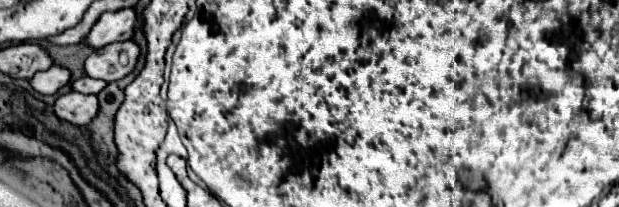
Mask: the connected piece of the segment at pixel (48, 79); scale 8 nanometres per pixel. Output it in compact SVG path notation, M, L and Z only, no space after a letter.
M56 64L54 68L38 72L30 82L32 82L32 88L40 94L56 94L62 86L70 82L70 76L72 74L68 68L62 68Z

